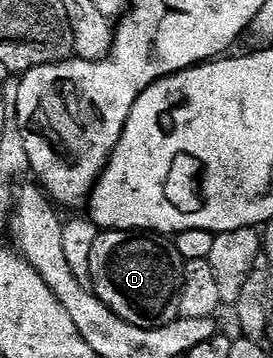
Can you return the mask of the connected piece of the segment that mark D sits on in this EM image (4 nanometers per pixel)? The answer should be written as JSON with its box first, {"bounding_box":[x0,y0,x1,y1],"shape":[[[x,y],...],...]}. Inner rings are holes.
{"bounding_box":[89,230,185,328],"shape":[[[101,230],[91,248],[89,282],[92,293],[103,300],[115,316],[127,320],[127,324],[135,324],[135,328],[163,328],[180,315],[179,296],[185,263],[176,245],[166,235],[143,230]]]}

